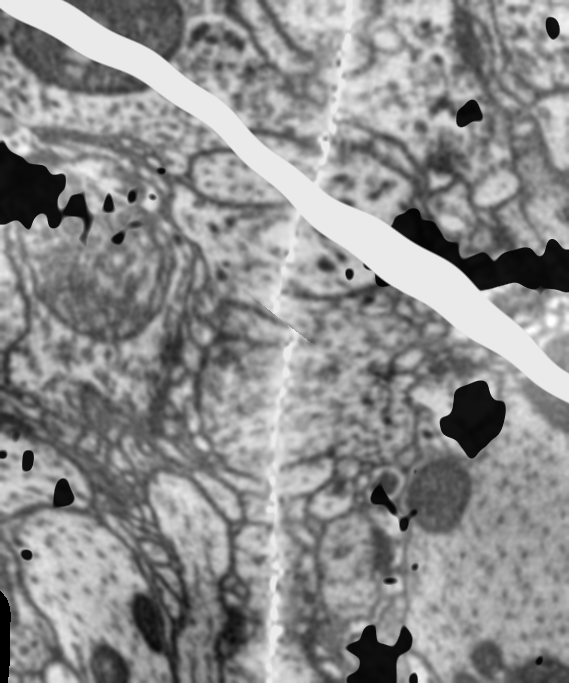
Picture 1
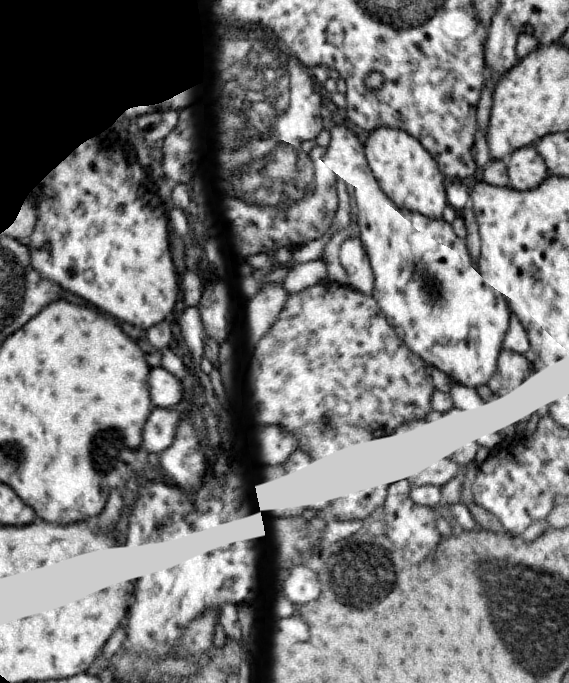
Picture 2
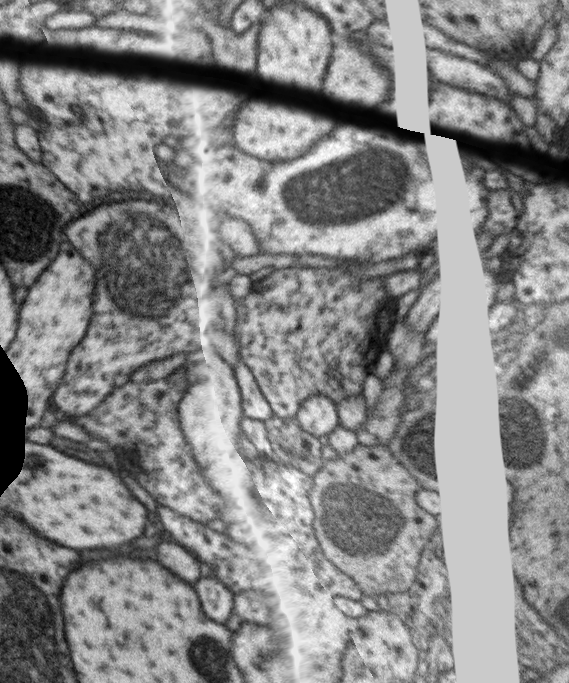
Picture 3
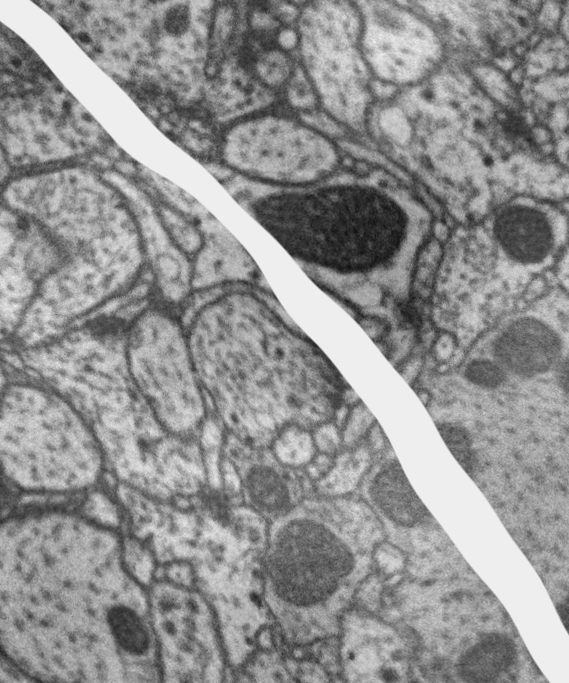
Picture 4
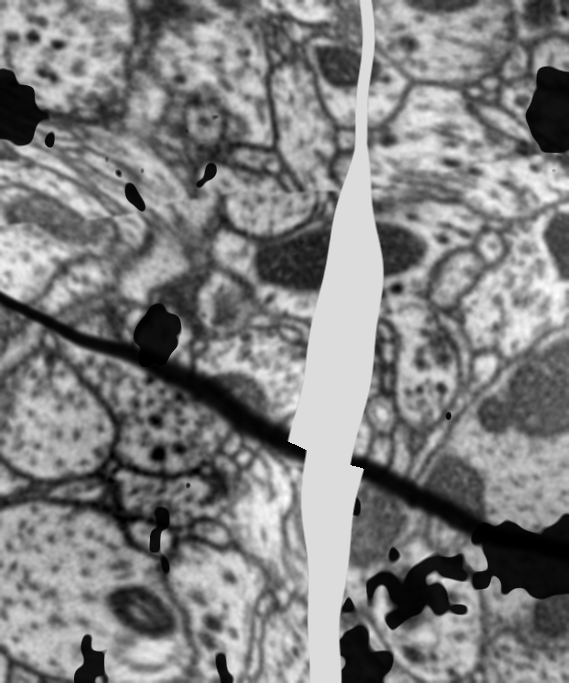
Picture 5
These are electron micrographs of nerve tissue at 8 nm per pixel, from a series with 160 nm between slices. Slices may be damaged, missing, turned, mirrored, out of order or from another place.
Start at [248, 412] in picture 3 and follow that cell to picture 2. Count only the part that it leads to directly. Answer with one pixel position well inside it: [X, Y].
[264, 307]

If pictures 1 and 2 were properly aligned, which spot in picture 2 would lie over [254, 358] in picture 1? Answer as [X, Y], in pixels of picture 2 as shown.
[348, 305]

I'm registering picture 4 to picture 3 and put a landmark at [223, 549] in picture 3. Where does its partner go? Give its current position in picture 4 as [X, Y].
[160, 510]

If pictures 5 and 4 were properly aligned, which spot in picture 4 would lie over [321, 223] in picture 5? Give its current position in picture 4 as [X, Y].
[346, 188]

